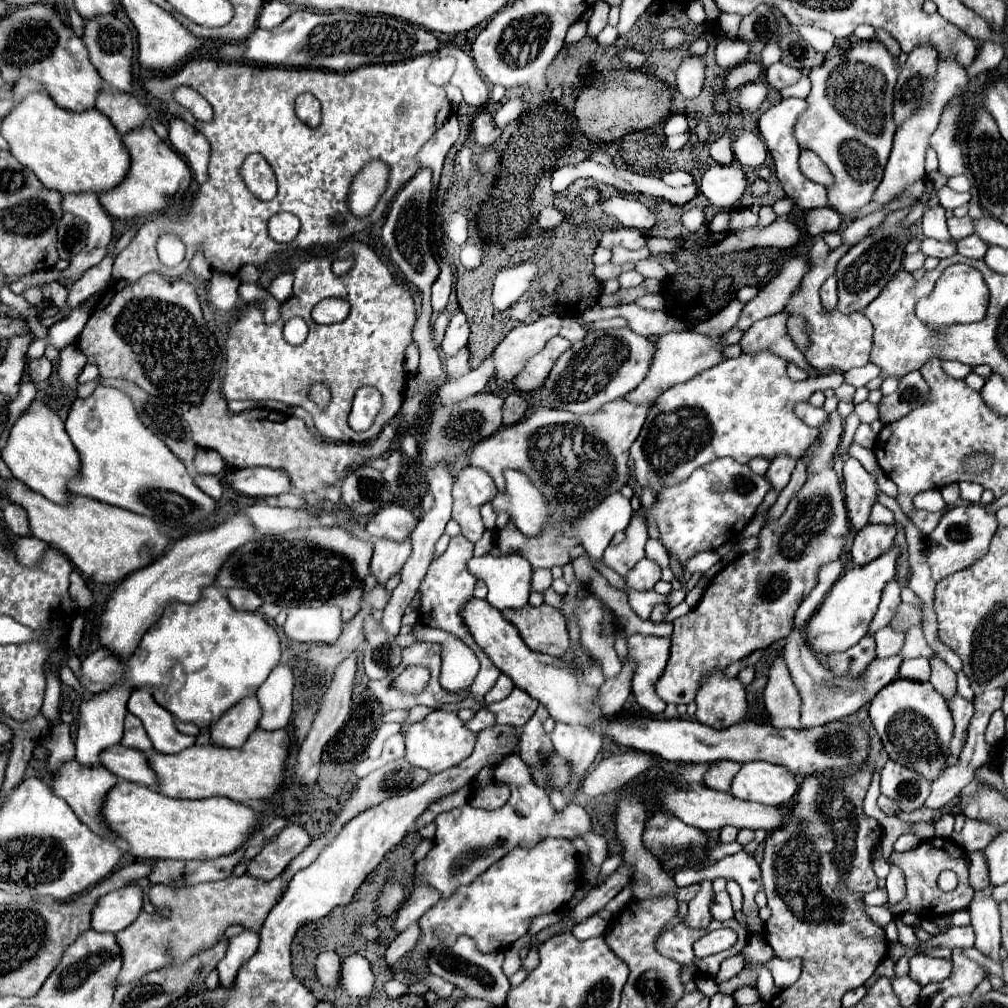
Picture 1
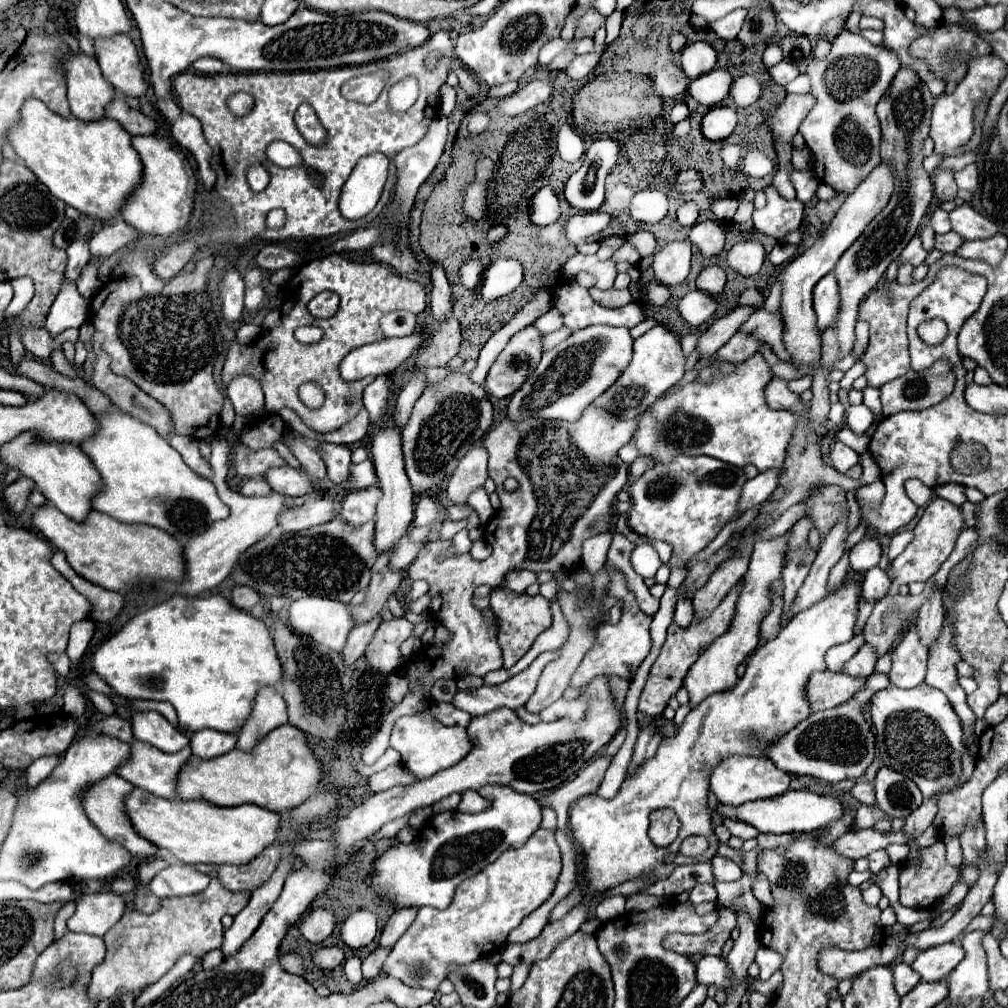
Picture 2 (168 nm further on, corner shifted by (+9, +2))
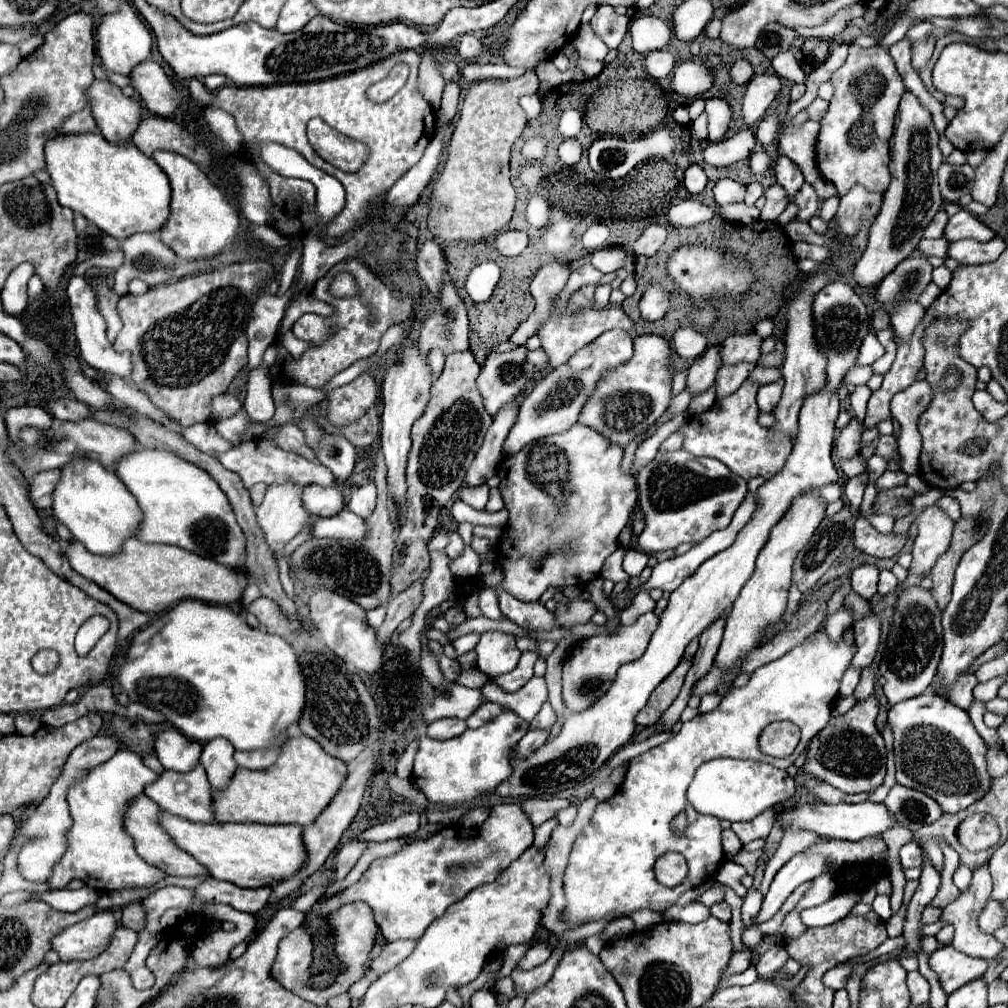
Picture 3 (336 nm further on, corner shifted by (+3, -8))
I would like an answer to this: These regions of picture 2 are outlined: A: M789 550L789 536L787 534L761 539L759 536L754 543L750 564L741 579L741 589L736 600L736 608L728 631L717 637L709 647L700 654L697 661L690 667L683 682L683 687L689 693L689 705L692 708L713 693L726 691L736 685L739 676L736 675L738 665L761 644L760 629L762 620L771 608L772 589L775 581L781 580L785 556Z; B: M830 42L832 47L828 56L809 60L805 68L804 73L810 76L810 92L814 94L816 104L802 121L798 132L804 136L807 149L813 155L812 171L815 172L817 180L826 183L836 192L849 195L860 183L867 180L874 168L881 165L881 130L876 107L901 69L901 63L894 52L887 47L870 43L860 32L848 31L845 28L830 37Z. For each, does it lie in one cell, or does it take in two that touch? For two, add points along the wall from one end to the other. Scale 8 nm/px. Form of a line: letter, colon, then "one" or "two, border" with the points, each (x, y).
A: one
B: one

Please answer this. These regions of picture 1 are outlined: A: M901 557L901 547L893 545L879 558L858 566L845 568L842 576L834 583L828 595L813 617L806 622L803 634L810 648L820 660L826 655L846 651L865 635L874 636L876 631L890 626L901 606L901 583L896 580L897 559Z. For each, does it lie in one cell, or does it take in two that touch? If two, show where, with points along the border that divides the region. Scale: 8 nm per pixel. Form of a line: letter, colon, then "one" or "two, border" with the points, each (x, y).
A: two, border (895, 580), (893, 579), (884, 587), (876, 611), (870, 620), (868, 633)

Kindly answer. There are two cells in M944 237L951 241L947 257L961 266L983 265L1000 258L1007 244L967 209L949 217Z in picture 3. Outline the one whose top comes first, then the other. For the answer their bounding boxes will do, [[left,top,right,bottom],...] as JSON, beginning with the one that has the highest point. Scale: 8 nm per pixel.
[[944,208,997,242],[947,237,1007,266]]

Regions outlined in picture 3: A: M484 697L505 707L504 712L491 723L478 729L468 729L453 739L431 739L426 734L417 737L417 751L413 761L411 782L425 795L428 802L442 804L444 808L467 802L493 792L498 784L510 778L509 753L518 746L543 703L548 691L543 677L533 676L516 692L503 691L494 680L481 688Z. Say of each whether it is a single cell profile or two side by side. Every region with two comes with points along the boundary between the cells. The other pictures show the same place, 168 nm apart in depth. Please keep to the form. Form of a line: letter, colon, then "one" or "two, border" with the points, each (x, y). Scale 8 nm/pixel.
A: two, border (505, 709), (511, 710), (529, 723)

